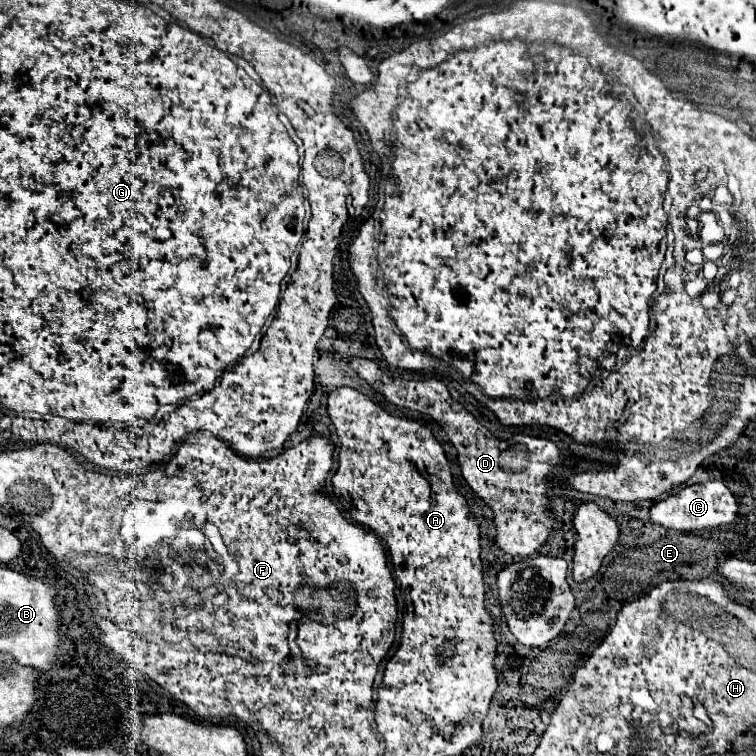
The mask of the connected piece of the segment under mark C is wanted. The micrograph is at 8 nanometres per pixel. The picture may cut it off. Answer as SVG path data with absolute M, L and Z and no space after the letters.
M707 481L701 485L689 485L667 499L661 499L651 505L649 521L667 529L677 531L699 531L709 527L729 525L737 519L737 501L723 481Z

